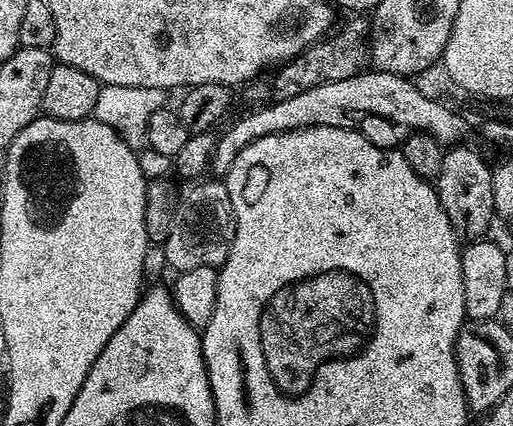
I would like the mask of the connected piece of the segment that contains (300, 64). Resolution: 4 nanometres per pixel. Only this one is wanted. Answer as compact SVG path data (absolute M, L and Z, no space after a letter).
M354 18L340 33L337 31L333 36L321 40L312 45L306 51L300 53L291 61L282 64L270 84L268 98L270 102L282 102L302 94L311 87L324 85L326 82L340 81L342 78L355 76L363 67L363 60L367 59L366 33L367 25L363 19Z

